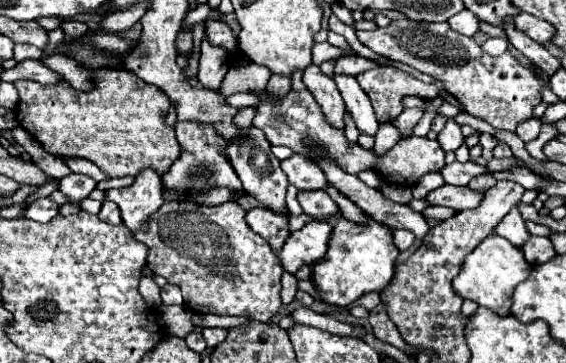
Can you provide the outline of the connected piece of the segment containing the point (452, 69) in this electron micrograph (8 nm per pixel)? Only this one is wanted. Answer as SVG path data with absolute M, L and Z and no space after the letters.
M399 19L391 21L387 27L379 27L373 31L357 31L359 41L369 47L373 53L387 57L397 63L405 63L421 73L427 73L441 81L451 97L455 97L461 105L461 109L477 119L487 121L493 129L499 131L515 131L519 123L527 121L533 117L533 109L541 103L541 81L549 83L549 75L541 71L539 67L523 67L515 55L505 51L503 55L487 55L483 53L481 45L477 45L471 37L465 37L461 33L455 33L449 23L419 23L419 21L409 21L409 19Z

